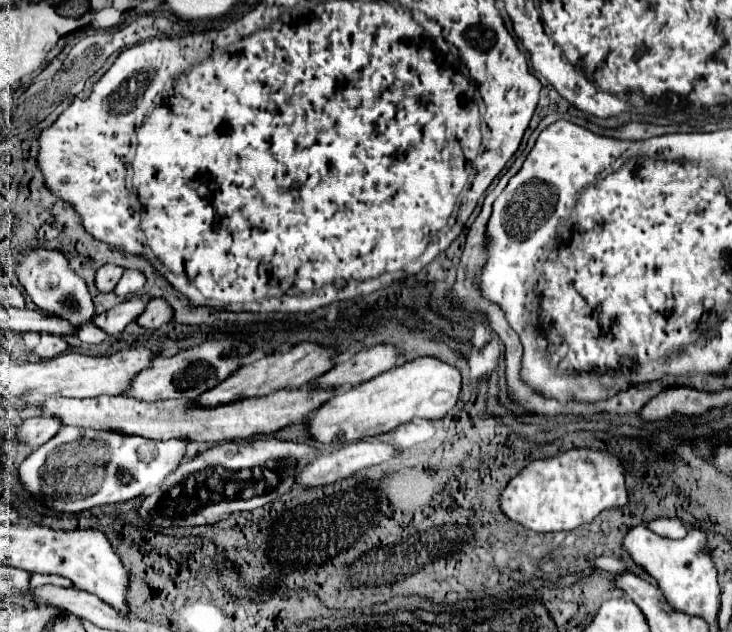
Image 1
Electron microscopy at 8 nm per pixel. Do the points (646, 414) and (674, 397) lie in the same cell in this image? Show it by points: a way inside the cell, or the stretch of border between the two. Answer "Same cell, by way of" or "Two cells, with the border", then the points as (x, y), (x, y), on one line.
Same cell, by way of (660, 408)

